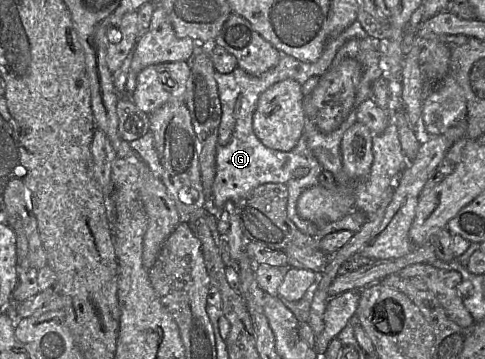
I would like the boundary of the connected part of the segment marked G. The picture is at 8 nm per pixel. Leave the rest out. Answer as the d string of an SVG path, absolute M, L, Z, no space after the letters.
M355 20L326 44L321 56L315 62L302 62L292 56L280 53L278 64L258 76L249 75L239 67L227 74L214 72L222 111L216 145L216 175L209 198L209 206L214 212L219 211L228 200L238 202L240 198L260 185L280 183L284 184L288 190L287 216L301 232L314 238L322 238L340 230L356 233L361 229L367 216L357 209L353 209L335 222L312 222L301 218L296 209L297 200L304 190L318 184L318 176L323 168L309 149L303 133L292 150L287 152L274 150L263 145L256 137L252 120L258 99L266 89L286 79L295 80L303 85L313 76L322 76L330 68L336 52L345 42L351 39L363 39L366 36L360 23Z

